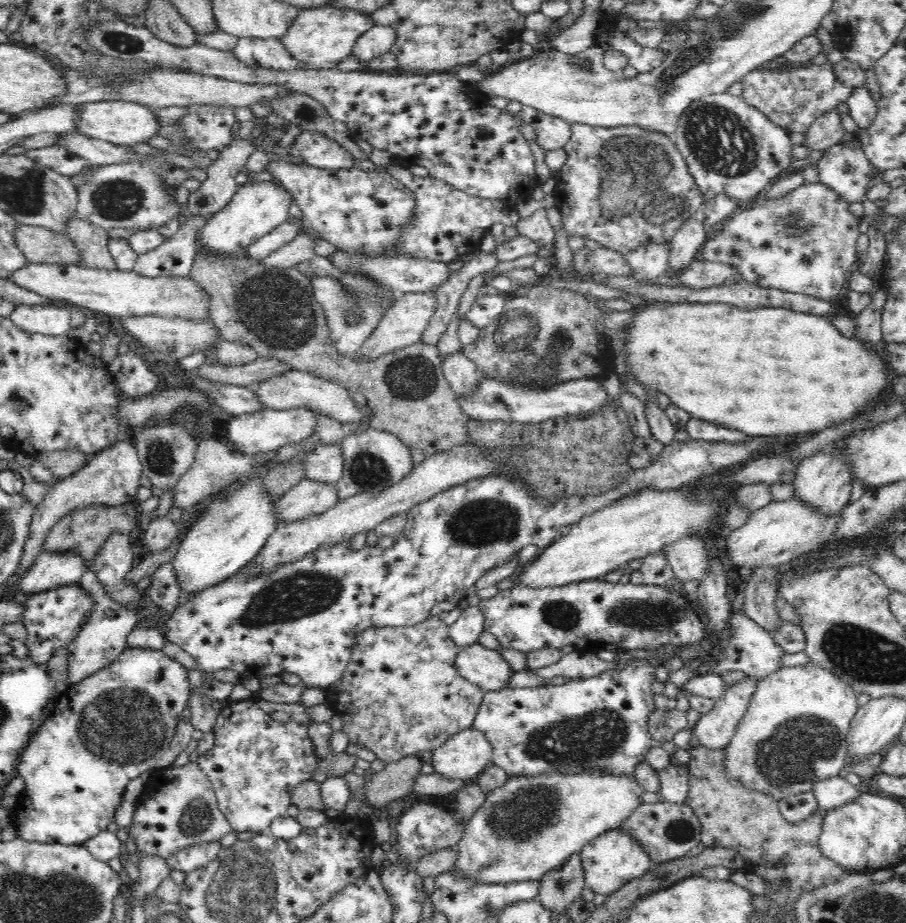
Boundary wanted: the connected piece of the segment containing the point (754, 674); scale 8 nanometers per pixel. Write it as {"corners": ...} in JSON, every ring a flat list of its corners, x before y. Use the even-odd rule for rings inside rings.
{"corners":[[734,613,733,617,727,620,733,627,733,635,725,647,727,657,721,661,710,664,714,673,728,672,728,670,740,670,747,673,749,678,763,679,782,668,782,658,786,656,787,650,779,646,773,635,764,630,758,623,750,617]]}

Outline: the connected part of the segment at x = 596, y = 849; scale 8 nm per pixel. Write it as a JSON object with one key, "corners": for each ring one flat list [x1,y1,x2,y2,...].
{"corners":[[620,829,605,832,602,836,595,838,591,843,584,845,578,855,580,855,581,870,584,873,584,884,592,889,597,901,611,897,624,885,642,876,650,868,648,855,640,849,636,841,620,833]]}

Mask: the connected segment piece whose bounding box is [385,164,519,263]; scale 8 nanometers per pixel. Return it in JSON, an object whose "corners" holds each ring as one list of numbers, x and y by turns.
{"corners":[[388,165,385,170,395,176,416,195,415,219,403,234,407,257,417,257,437,262,453,262,479,248,480,241,493,224,515,225,519,222,517,211,504,208,506,201,472,196,464,189,456,188,447,180,430,176,418,177,400,165]]}

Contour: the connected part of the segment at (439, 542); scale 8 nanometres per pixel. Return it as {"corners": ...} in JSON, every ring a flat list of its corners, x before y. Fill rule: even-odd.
{"corners":[[692,438,687,441,675,441,672,440,661,450,660,458,654,461,654,464,646,468,642,468,636,471,632,471,631,474,624,480,620,485,617,485,613,490,598,495,589,496,558,496,556,498,540,497,540,494,536,494,526,486,522,481,515,480,507,475,496,475,488,476,488,478,480,478,468,480,468,482,448,488,442,493,437,493,433,498,422,502,414,506,408,514,408,525,404,528,402,535,397,538,397,543,392,548,380,548,380,546,368,546,367,544,363,548,355,550,350,546,350,537,342,538,336,542,321,542,320,545,314,546,309,549,308,552,304,552,301,556,294,557,293,560,280,560,274,561,273,563,262,563,262,552,257,554,253,560,248,560,248,564,244,564,242,568,228,577,226,580,220,581,218,584,212,585,211,587,205,588,196,596,186,600,181,606,172,614,172,616,166,621,166,626,163,630,164,639,172,644,178,644,184,652,188,652,192,656,192,660,198,664,198,668,204,672,205,675,210,675,216,670,224,670,229,668,238,672,239,681,243,681,249,678,266,678,266,676,276,676,281,674,296,674,300,676,301,682,306,687,322,688,326,690,331,687,337,680,340,680,340,676,346,670,348,666,351,648,352,638,356,636,356,632,364,630,368,627,413,627,417,624,424,623,431,617,432,608,436,606,438,602,448,601,452,604,458,604,460,600,466,598,466,590,470,586,475,585,476,581,498,564,504,564,506,558,527,546,528,544,537,545,541,550,546,549,549,545,552,545,557,532,561,530,562,526,572,526,580,523,580,520,584,520,584,516,592,515,594,512,603,511,604,508,614,506,614,504,620,504,620,500,626,500,640,496,642,492,666,492,678,489,681,486,694,483,701,478,709,478,713,473,725,469,730,465,736,465,744,463,751,453,756,450,761,451,761,445,765,442,750,441,742,444,728,444,728,443,709,443,706,441,694,440]]}

